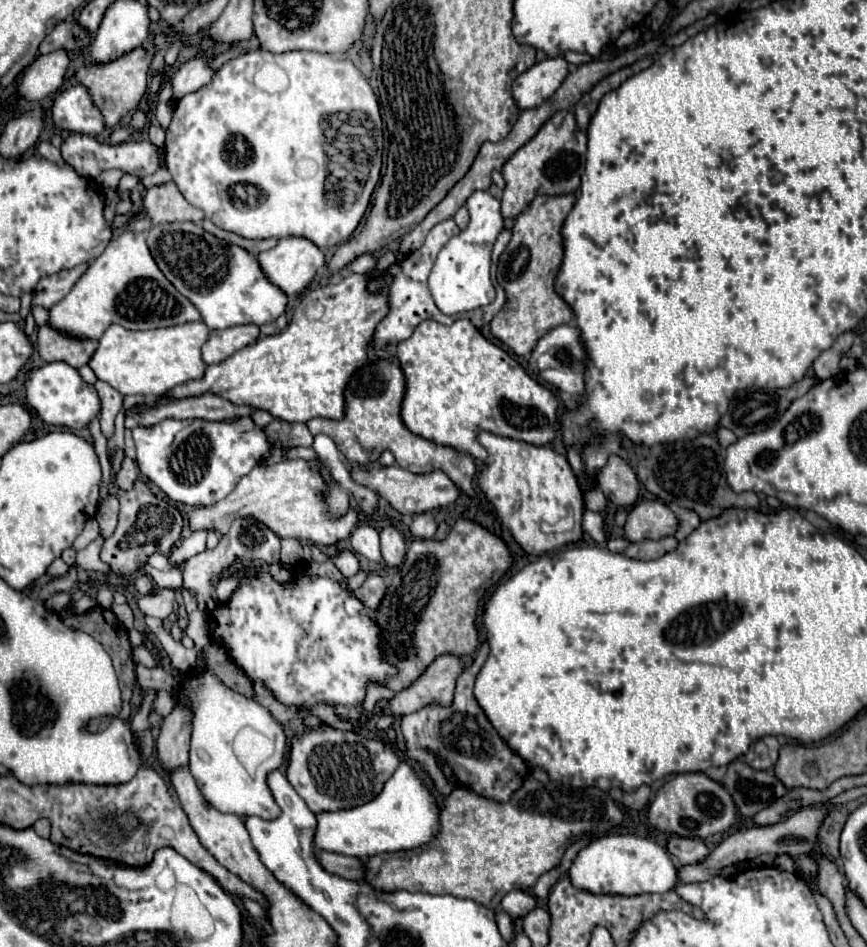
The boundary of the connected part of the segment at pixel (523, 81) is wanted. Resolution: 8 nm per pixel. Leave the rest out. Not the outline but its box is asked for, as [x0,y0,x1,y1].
[513,55,569,109]

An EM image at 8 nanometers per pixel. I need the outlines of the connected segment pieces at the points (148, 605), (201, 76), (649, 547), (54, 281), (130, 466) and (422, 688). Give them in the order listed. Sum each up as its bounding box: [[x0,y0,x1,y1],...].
[[137,589,175,619],[173,51,215,101],[623,537,677,561],[33,263,87,309],[117,457,139,491],[383,653,463,717]]

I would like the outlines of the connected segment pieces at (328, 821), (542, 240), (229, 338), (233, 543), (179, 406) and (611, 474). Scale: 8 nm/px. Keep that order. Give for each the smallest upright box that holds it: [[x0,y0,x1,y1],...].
[[313,763,439,859],[491,195,575,357],[203,325,259,365],[183,517,281,615],[139,395,257,425],[597,455,639,507]]

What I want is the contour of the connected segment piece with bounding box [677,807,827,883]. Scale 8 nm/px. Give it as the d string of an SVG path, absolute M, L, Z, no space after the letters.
M805 807L805 809L797 811L793 817L785 819L781 823L775 823L775 825L769 825L769 827L753 827L753 829L745 829L745 831L735 831L735 833L727 835L713 851L709 851L709 855L701 863L691 863L691 865L679 867L677 877L683 883L701 883L701 881L713 879L715 875L721 875L721 871L727 865L751 861L751 859L755 859L757 855L763 855L763 853L773 853L773 855L787 853L787 855L795 857L795 861L799 865L799 873L803 877L811 877L811 875L815 875L815 869L817 869L815 859L813 859L813 849L815 849L817 831L819 831L819 825L823 821L825 811L827 809Z

